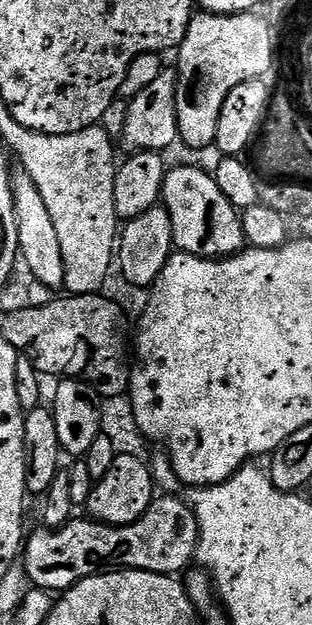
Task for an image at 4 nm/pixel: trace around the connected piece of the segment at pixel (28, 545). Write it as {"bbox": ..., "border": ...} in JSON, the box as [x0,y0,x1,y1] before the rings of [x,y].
{"bbox":[23,494,197,594],"border":[[[165,494],[162,500],[154,499],[153,505],[134,524],[102,524],[92,518],[84,519],[74,518],[62,528],[40,530],[24,541],[23,565],[32,587],[61,594],[80,580],[114,569],[181,574],[197,554],[197,518],[188,503],[184,499],[176,500],[173,494]]]}

